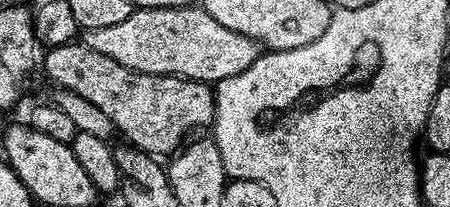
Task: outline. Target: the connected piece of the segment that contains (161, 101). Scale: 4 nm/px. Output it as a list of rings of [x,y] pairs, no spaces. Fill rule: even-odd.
[[[76,40],[64,46],[53,46],[45,54],[48,55],[45,58],[43,55],[42,70],[44,66],[44,74],[53,82],[53,87],[72,90],[82,96],[82,100],[90,100],[94,108],[110,116],[119,137],[124,137],[121,139],[127,145],[135,146],[143,154],[175,155],[189,136],[200,132],[195,130],[213,125],[216,95],[207,82],[195,82],[173,74],[143,74]]]

